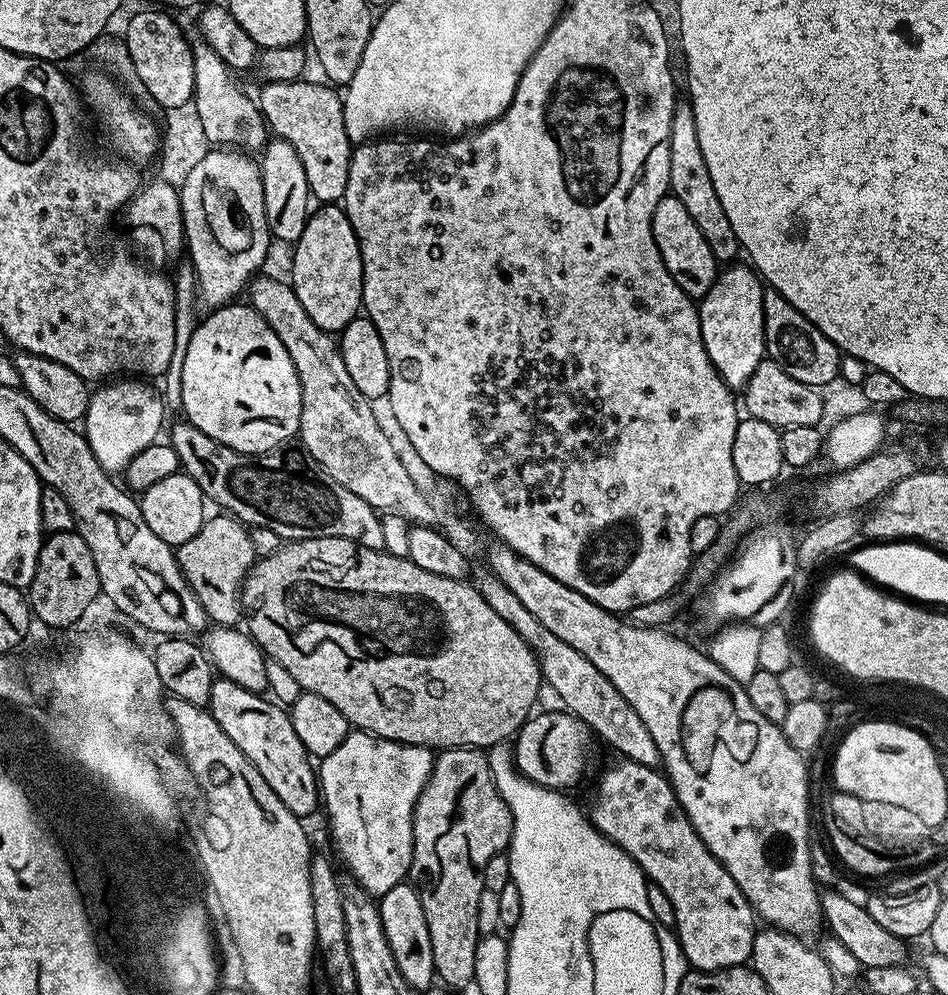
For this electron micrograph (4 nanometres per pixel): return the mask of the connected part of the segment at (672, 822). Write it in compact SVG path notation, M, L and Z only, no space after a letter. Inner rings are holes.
M621 759L620 764L616 764L613 768L608 768L600 776L600 781L596 784L596 793L592 796L592 805L587 805L586 815L592 821L593 826L603 834L606 838L610 838L619 848L626 854L630 854L630 858L634 858L634 862L644 872L645 877L655 887L662 889L666 894L666 898L670 898L670 906L674 906L674 935L680 942L680 951L684 953L684 959L695 971L698 972L717 972L718 970L726 970L727 968L739 968L747 965L752 958L752 947L754 946L754 938L758 931L758 917L752 911L752 904L744 897L742 890L738 890L738 882L734 882L734 878L730 878L730 874L726 870L726 866L722 866L722 862L718 862L718 858L714 858L714 854L710 854L710 850L702 842L702 838L698 838L698 834L694 830L694 826L688 820L688 815L684 813L684 807L678 802L678 798L674 794L672 785L669 784L667 775L663 771L655 768L647 768L632 760Z

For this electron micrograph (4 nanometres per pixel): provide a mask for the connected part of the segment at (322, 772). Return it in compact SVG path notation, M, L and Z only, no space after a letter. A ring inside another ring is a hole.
M349 731L348 737L318 764L318 787L323 807L328 807L328 824L332 827L332 844L347 871L373 898L386 894L409 875L412 866L412 815L416 799L422 794L432 772L434 752L413 744L383 740L369 732Z

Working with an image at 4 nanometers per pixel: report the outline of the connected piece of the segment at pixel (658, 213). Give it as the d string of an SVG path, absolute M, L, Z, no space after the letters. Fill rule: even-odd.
M664 196L662 202L658 202L658 206L654 208L652 233L658 246L658 254L662 254L662 262L670 270L670 278L678 282L686 295L703 298L708 287L714 286L718 275L718 262L710 252L710 242L701 237L702 230L698 230L694 218L690 218L690 210L686 210L686 206L682 206L676 196Z

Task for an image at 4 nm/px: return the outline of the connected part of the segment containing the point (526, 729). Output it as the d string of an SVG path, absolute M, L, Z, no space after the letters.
M567 710L544 712L533 715L524 721L514 737L516 769L527 780L532 780L544 788L572 790L584 776L588 764L588 747L594 741L594 733L586 722L578 719Z

